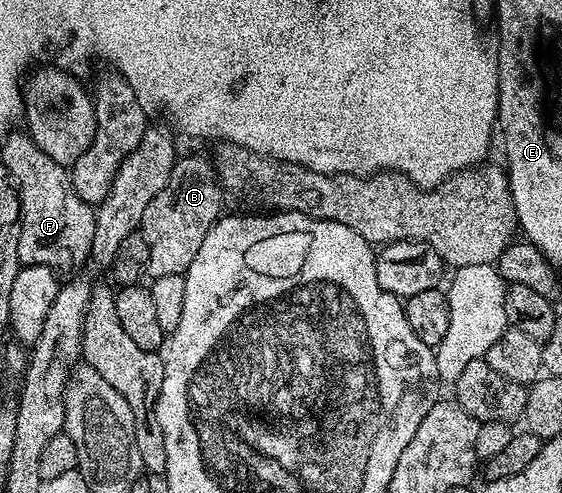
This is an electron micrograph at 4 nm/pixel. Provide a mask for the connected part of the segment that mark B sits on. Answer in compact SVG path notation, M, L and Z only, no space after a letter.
M186 155L177 160L174 172L170 174L168 185L152 197L148 209L144 209L140 233L144 241L148 241L148 265L146 270L151 280L156 277L172 277L173 275L185 275L188 265L196 261L196 253L200 245L204 245L204 237L208 237L208 229L220 218L224 211L224 196L222 184L218 181L218 173L214 169L213 162L202 155Z

